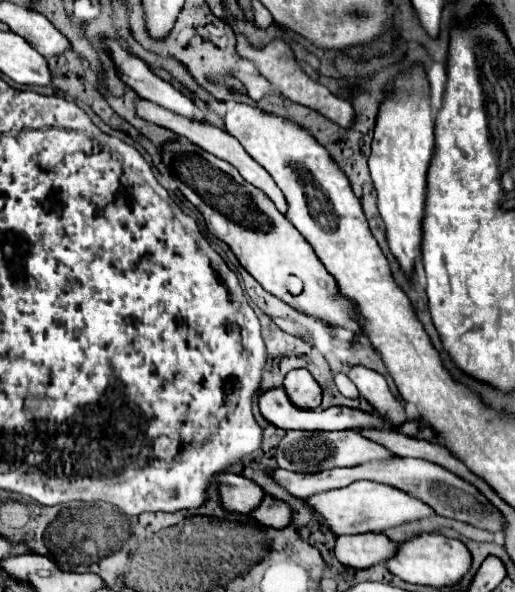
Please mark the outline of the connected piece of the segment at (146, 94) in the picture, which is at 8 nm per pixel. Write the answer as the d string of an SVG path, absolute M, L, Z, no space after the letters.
M107 42L107 48L111 50L111 56L117 64L119 76L125 80L129 88L133 88L141 98L161 104L163 108L169 108L171 112L177 112L179 116L195 116L195 102L185 96L183 92L175 90L171 82L161 80L155 76L149 66L145 66L143 60L129 56L117 42Z

